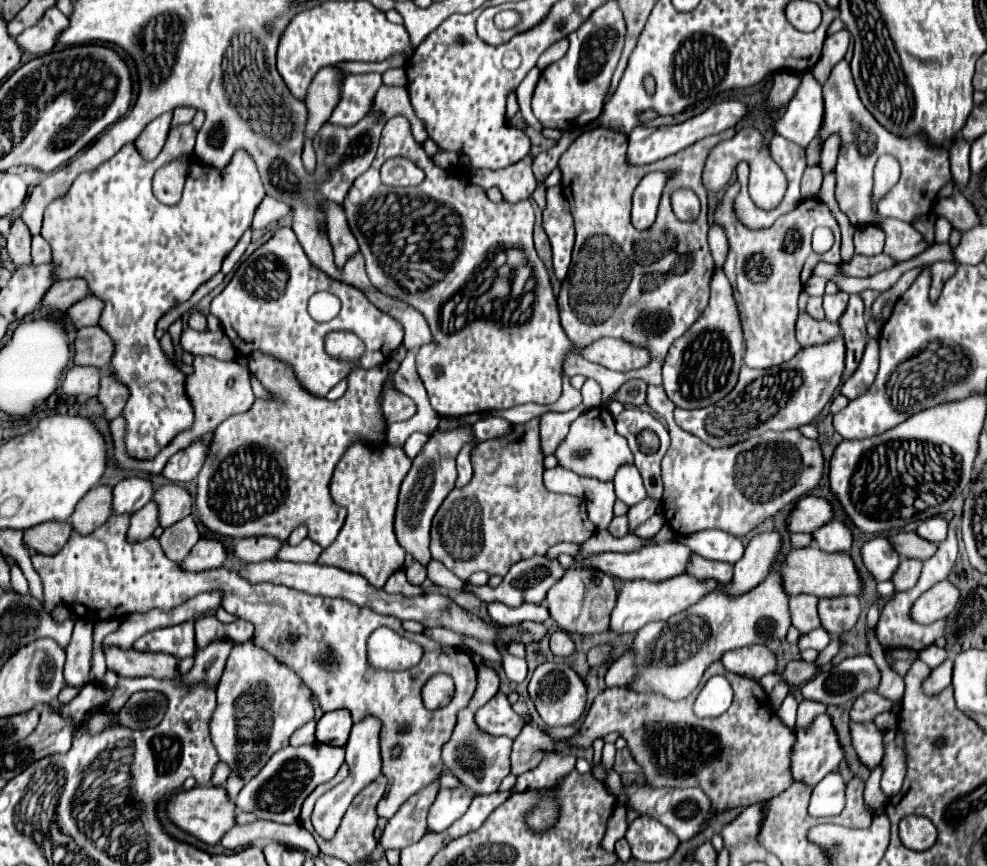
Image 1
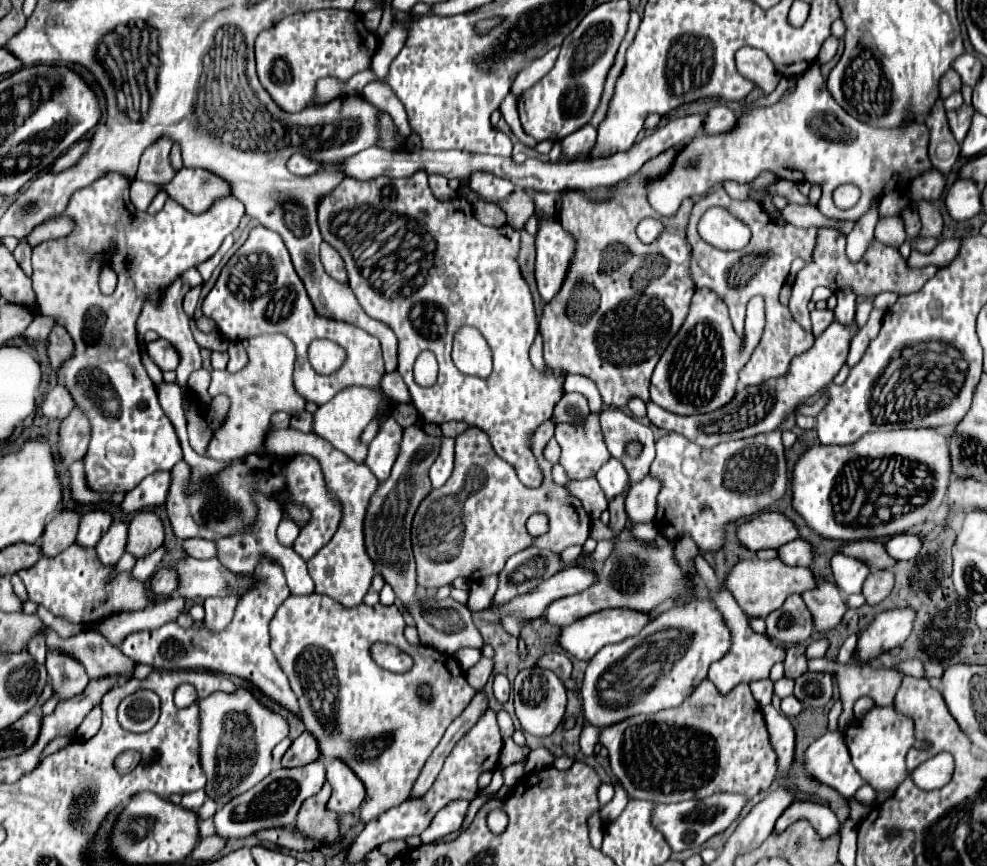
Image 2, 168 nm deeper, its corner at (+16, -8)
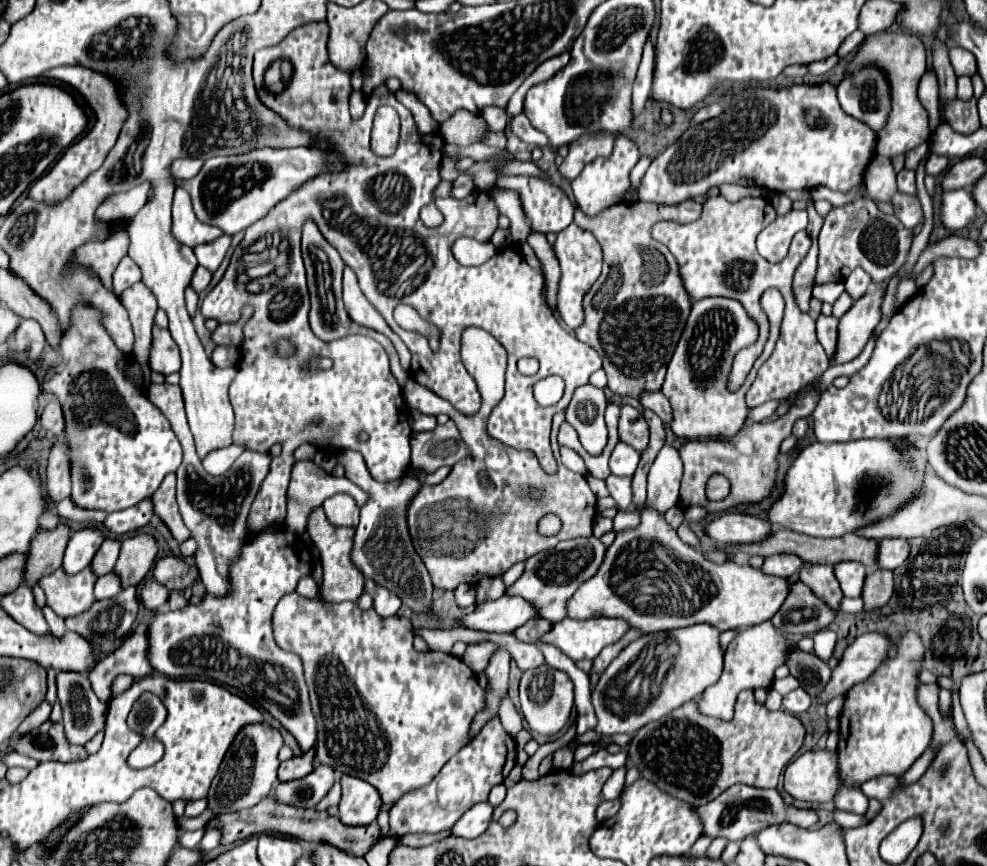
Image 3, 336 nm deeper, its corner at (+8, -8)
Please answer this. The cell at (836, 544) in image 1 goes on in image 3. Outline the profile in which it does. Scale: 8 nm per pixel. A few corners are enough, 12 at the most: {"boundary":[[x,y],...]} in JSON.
{"boundary":[[794,555],[766,557],[762,573],[794,577],[804,563]]}

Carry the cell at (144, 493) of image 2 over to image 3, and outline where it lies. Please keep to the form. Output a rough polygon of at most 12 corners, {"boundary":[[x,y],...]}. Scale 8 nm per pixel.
{"boundary":[[150,499],[110,513],[104,527],[114,535],[142,529],[152,517]]}

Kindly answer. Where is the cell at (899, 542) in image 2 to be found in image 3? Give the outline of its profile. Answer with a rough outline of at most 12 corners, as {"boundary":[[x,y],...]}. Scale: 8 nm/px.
{"boundary":[[906,539],[878,543],[876,565],[896,569],[910,557]]}

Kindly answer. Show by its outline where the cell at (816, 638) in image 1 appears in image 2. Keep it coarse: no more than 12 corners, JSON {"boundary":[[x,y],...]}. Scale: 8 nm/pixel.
{"boundary":[[826,639],[806,647],[806,659],[824,657],[828,649]]}

